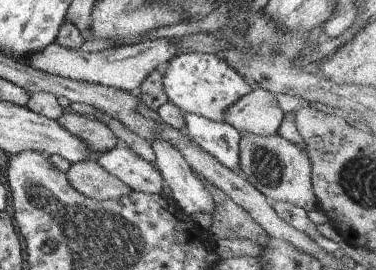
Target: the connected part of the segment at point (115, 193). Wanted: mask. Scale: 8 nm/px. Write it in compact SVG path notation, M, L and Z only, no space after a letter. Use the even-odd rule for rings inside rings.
M97 161L73 163L66 172L66 177L76 191L100 202L120 199L133 190L116 175L110 175Z

